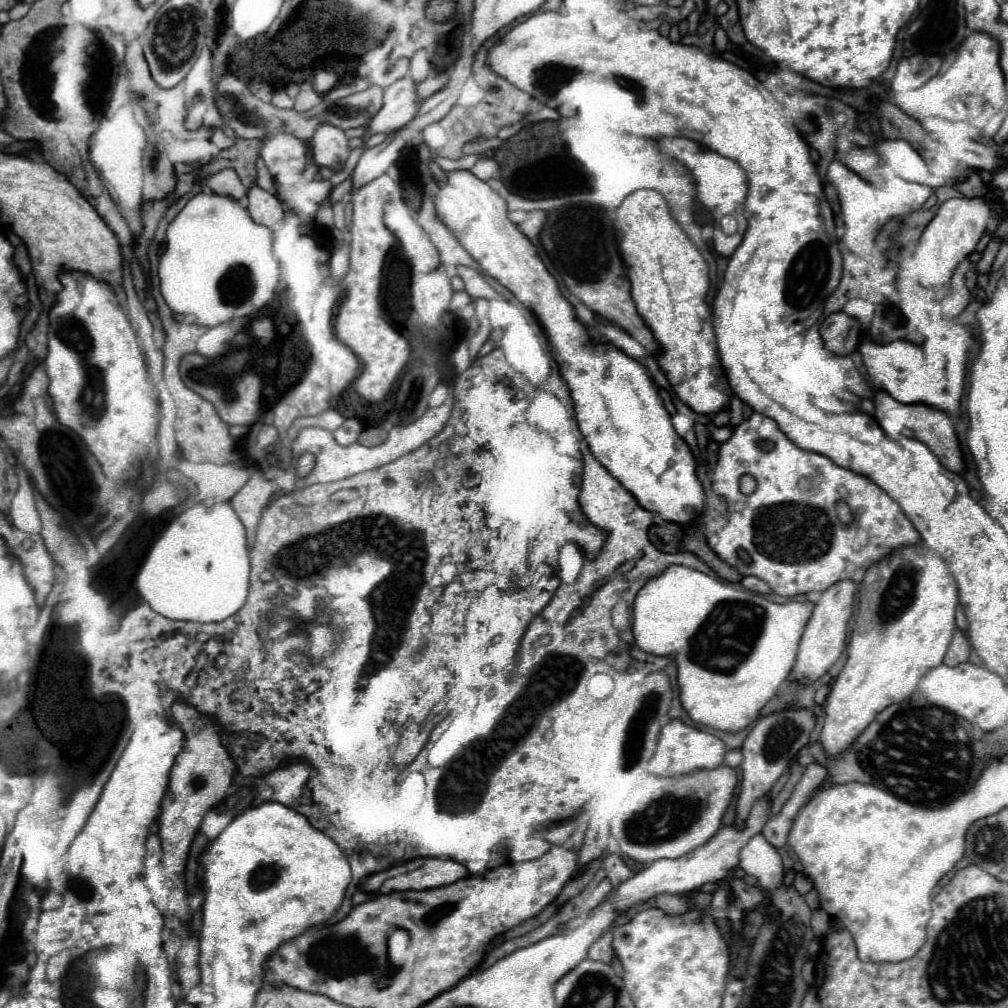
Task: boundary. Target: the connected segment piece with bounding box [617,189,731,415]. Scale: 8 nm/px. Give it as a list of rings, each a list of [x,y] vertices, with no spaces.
[[[651,189],[635,191],[623,201],[623,205],[617,209],[617,229],[621,235],[621,255],[627,265],[625,269],[631,281],[631,295],[635,299],[637,311],[651,327],[655,339],[663,347],[661,357],[657,357],[659,367],[665,371],[679,399],[687,403],[691,409],[705,415],[713,415],[721,411],[723,407],[727,407],[731,399],[731,391],[729,391],[727,377],[723,375],[723,369],[717,369],[719,365],[717,343],[713,335],[711,311],[705,303],[705,295],[709,291],[709,269],[703,255],[689,241],[689,237],[679,227],[679,223],[671,217],[663,195]]]

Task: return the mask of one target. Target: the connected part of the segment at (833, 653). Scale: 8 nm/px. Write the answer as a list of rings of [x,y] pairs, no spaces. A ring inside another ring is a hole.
[[[843,579],[841,583],[835,583],[821,593],[799,643],[799,655],[791,673],[793,679],[809,685],[817,681],[821,675],[825,675],[829,667],[841,657],[847,643],[847,621],[853,613],[853,597],[855,597],[855,583],[851,579]]]

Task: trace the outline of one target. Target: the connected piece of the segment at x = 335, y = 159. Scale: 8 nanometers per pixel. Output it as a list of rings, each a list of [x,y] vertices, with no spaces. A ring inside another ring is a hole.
[[[321,123],[311,139],[311,149],[313,149],[313,159],[319,167],[341,167],[349,157],[349,139],[343,129]]]

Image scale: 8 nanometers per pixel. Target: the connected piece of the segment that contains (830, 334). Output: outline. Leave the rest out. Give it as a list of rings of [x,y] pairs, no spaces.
[[[843,311],[831,313],[821,323],[821,337],[825,347],[835,355],[849,355],[861,337],[861,323],[855,317],[845,315]]]

